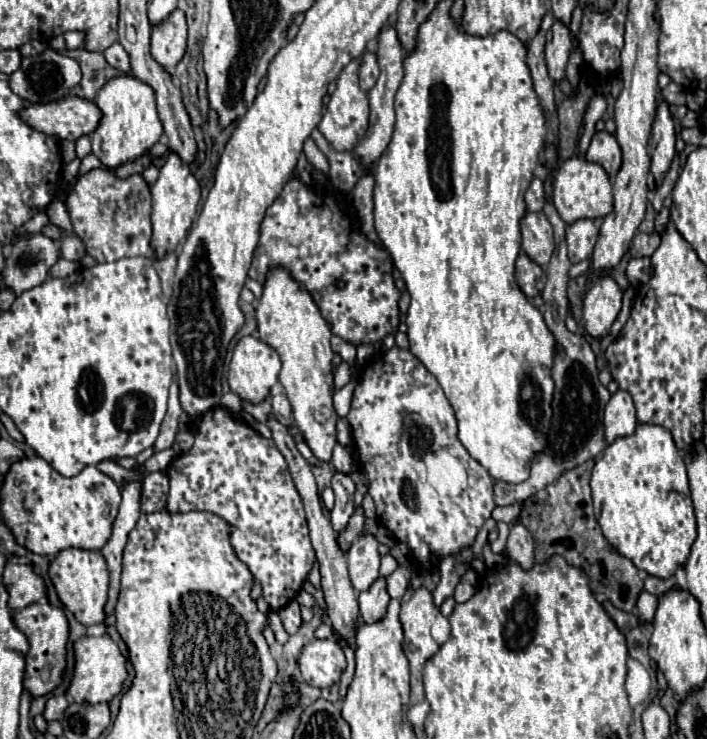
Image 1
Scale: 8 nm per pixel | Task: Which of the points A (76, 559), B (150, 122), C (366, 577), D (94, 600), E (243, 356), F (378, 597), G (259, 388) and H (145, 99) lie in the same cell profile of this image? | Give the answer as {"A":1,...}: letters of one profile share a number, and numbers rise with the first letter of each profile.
{"A":1,"B":2,"C":3,"D":1,"E":4,"F":5,"G":4,"H":2}

